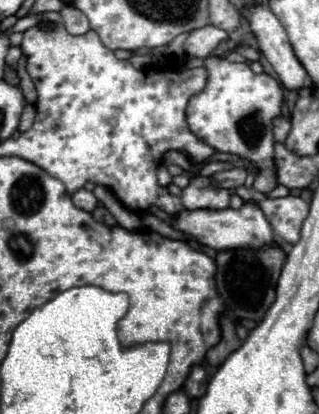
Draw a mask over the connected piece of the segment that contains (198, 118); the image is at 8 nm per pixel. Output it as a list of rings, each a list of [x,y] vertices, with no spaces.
[[[208,57],[204,61],[204,67],[210,73],[208,85],[202,93],[190,99],[190,105],[186,109],[188,127],[216,151],[234,153],[256,163],[260,173],[254,179],[254,187],[262,193],[272,191],[278,185],[272,159],[272,119],[282,113],[282,87],[266,73],[254,75],[246,63],[230,63],[226,59]]]

